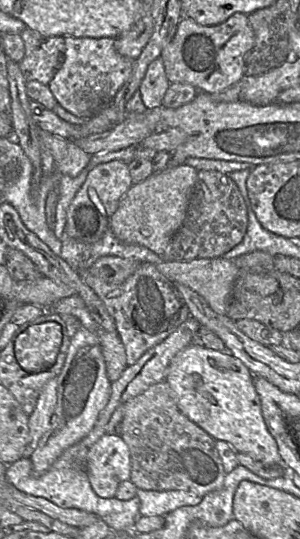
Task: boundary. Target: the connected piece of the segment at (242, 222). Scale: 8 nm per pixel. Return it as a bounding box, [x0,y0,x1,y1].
[161,171,247,262]

